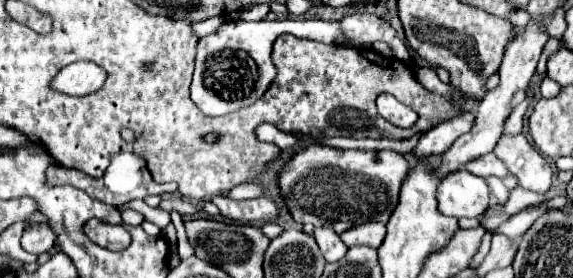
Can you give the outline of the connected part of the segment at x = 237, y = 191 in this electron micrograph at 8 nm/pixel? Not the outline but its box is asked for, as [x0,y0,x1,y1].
[228,184,264,200]

